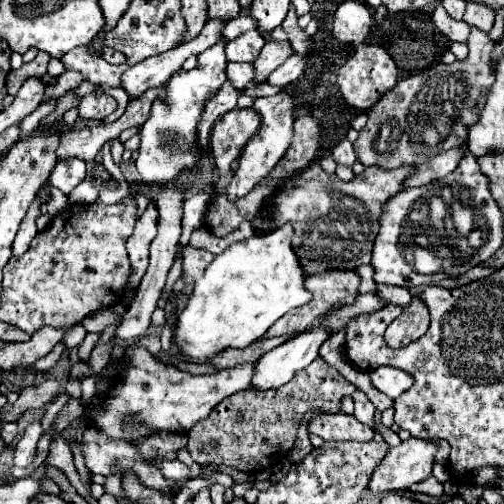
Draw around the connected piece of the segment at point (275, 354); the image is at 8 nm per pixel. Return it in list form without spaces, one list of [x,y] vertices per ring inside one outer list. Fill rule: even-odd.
[[[315,327],[309,333],[297,335],[295,339],[279,345],[277,349],[267,351],[253,369],[253,379],[249,389],[265,391],[277,389],[291,381],[291,377],[311,365],[317,359],[317,351],[329,335],[325,329]]]

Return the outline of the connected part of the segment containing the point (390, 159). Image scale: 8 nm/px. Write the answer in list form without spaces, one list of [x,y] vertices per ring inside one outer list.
[[[471,27],[467,45],[469,57],[465,61],[455,61],[451,65],[439,63],[433,69],[401,79],[367,111],[367,125],[353,143],[359,163],[365,167],[397,169],[427,163],[441,151],[465,145],[467,129],[479,117],[479,113],[473,113],[473,103],[481,91],[489,89],[495,81],[493,63],[489,59],[493,41],[487,33]]]

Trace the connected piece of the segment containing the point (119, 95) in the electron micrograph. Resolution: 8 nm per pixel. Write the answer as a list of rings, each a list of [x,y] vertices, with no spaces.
[[[102,85],[101,88],[106,94],[114,97],[118,103],[117,110],[103,119],[104,124],[109,124],[117,120],[124,113],[129,97],[122,88],[113,88],[108,85]]]

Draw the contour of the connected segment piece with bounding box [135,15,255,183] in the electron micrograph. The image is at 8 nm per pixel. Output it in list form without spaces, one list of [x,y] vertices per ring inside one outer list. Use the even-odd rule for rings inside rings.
[[[239,15],[233,21],[227,21],[221,29],[221,39],[205,49],[201,55],[197,55],[197,67],[191,71],[179,71],[169,81],[169,95],[165,99],[157,99],[151,109],[151,117],[141,127],[141,147],[139,157],[135,161],[137,171],[143,179],[143,183],[159,183],[159,181],[173,181],[183,167],[195,165],[199,161],[199,147],[197,147],[197,121],[201,117],[201,111],[205,103],[211,99],[209,93],[219,91],[219,87],[227,81],[225,77],[225,45],[227,41],[235,39],[237,35],[255,29],[255,21],[249,15]]]

